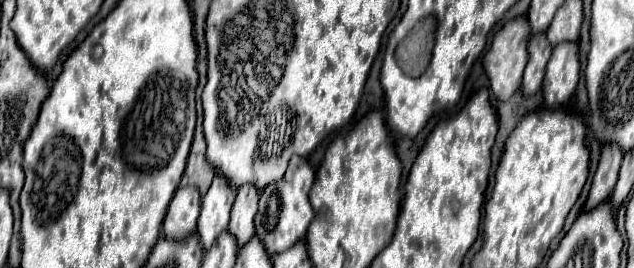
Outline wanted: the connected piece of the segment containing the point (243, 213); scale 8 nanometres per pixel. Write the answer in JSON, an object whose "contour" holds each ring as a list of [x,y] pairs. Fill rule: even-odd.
{"contour":[[[243,185],[237,189],[229,231],[235,235],[239,247],[243,247],[245,241],[249,241],[255,235],[253,219],[257,215],[257,203],[259,203],[259,191],[253,185]]]}

